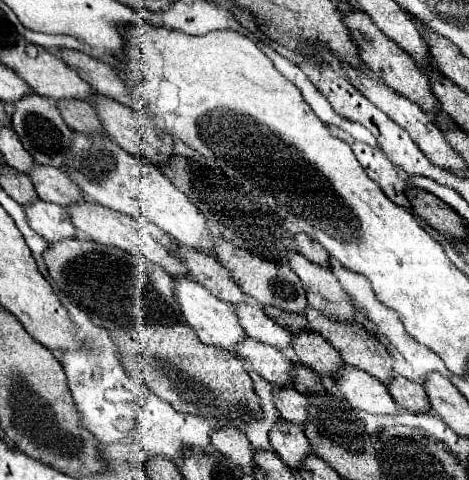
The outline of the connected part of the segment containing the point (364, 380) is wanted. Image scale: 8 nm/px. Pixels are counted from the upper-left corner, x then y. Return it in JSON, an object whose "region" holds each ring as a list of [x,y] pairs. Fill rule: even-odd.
{"region":[[[341,365],[333,375],[333,383],[337,391],[351,403],[351,407],[363,409],[367,413],[397,413],[399,405],[391,399],[387,387],[369,377],[369,373],[361,373],[361,369],[353,369],[353,365]]]}

